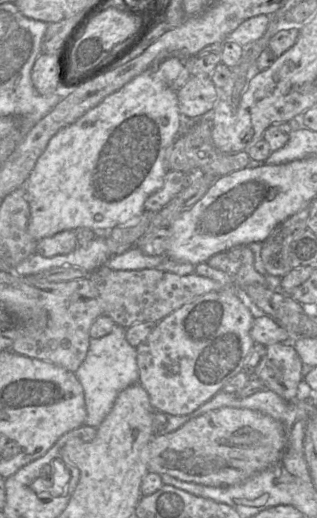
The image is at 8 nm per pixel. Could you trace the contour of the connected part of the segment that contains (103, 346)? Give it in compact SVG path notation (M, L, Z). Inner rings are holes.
M115 325L110 334L99 339L91 338L86 358L75 375L85 395L87 417L84 424L97 428L111 411L119 393L139 382L137 350L127 341L126 329Z

